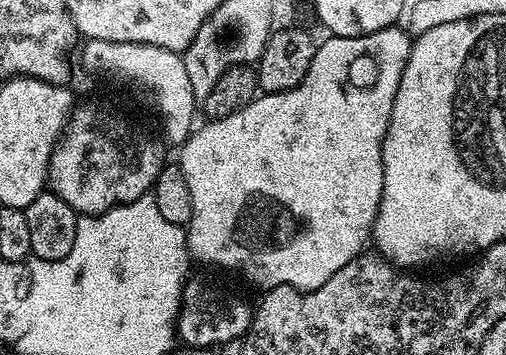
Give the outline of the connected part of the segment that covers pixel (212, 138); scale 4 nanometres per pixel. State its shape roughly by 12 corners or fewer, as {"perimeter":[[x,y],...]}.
{"perimeter":[[403,27],[179,149],[193,261],[313,292],[365,251]]}

